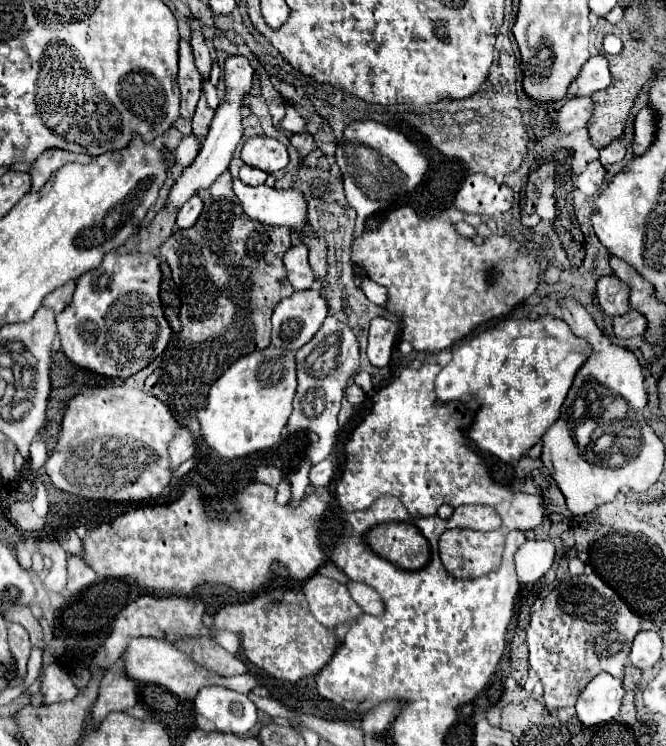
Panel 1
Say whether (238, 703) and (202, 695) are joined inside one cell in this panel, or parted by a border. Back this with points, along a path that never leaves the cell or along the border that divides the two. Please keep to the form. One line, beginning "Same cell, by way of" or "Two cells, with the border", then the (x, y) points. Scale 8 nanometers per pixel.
Same cell, by way of (235, 697)

